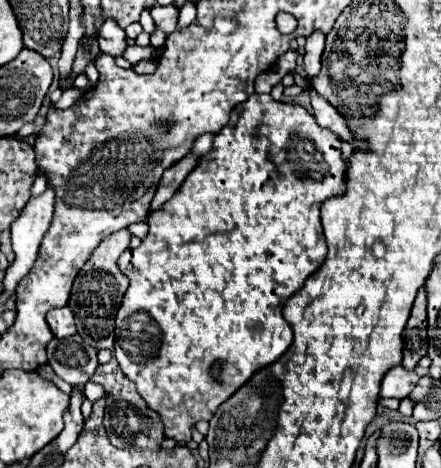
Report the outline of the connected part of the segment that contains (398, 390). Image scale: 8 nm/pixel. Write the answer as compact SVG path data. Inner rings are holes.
M394 366L390 372L386 372L384 380L382 380L382 398L406 398L414 386L418 384L418 374L416 370L406 370L404 366Z

